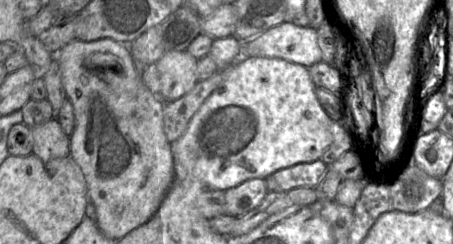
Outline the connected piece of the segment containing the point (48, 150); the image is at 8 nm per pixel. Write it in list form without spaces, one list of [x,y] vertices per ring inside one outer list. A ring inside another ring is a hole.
[[[56,118],[31,129],[32,154],[42,160],[63,158],[70,154],[70,136],[62,129]]]

